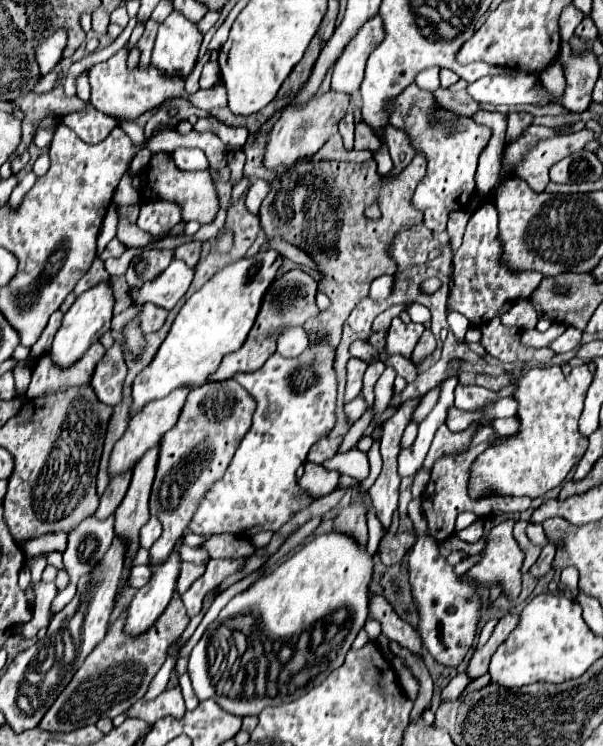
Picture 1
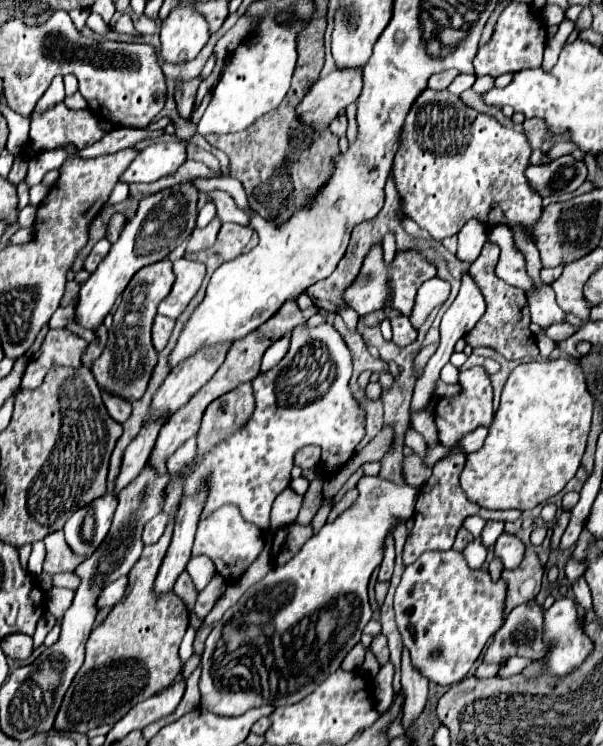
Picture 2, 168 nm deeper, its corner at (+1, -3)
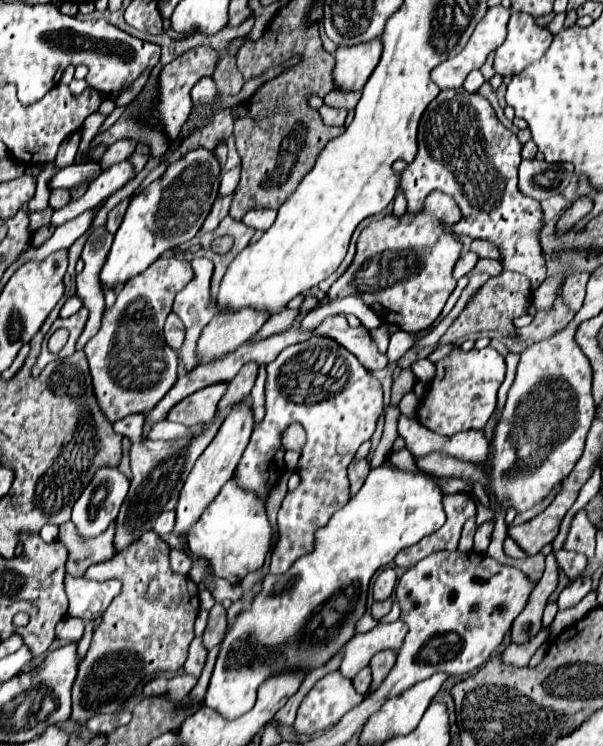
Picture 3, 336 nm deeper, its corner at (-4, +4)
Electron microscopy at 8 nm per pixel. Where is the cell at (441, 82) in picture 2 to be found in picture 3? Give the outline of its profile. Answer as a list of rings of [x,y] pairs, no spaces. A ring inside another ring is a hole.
[[[501,5],[487,9],[487,15],[479,21],[469,43],[465,45],[465,51],[437,65],[431,73],[431,79],[441,89],[461,87],[465,77],[473,69],[479,69],[487,61],[487,55],[505,41],[509,17],[511,17],[511,11]]]

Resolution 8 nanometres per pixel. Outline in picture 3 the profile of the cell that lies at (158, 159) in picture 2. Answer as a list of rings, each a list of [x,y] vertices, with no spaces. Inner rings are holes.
[[[123,161],[119,165],[113,165],[111,169],[103,171],[95,181],[89,183],[87,193],[81,199],[75,199],[71,203],[67,203],[63,209],[57,209],[53,213],[51,223],[53,225],[63,225],[65,221],[75,219],[77,215],[81,215],[83,211],[93,209],[97,203],[101,203],[103,199],[107,199],[111,193],[115,193],[117,189],[121,189],[133,175],[133,167],[131,163]]]

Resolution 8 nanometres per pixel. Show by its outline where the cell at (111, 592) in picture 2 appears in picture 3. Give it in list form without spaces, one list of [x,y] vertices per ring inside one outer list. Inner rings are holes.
[[[71,575],[65,577],[65,591],[69,597],[69,611],[67,617],[79,617],[79,619],[95,619],[99,617],[113,597],[121,591],[121,581],[91,581],[91,579],[75,579]]]

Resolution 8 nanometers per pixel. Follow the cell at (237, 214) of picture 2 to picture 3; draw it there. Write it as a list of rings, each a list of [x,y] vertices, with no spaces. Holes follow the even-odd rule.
[[[251,209],[241,221],[253,229],[267,231],[275,223],[275,217],[277,217],[277,211],[273,209]]]

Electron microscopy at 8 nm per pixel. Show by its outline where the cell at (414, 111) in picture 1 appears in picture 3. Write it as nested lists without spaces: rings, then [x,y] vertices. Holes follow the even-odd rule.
[[[443,89],[435,101],[427,107],[419,123],[419,153],[411,165],[395,163],[393,169],[401,171],[401,189],[405,191],[409,211],[415,213],[421,209],[425,197],[437,189],[455,199],[461,207],[463,219],[455,225],[455,231],[469,235],[473,239],[487,239],[495,243],[503,253],[505,271],[517,271],[531,279],[531,285],[537,289],[545,279],[545,259],[539,245],[541,229],[541,205],[531,197],[525,197],[517,189],[517,167],[521,163],[521,143],[517,135],[501,125],[491,103],[479,93],[467,93],[465,89]]]

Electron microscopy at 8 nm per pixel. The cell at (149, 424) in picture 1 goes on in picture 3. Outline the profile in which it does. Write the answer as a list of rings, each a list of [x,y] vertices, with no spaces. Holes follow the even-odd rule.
[[[239,309],[237,313],[215,317],[203,329],[197,345],[201,363],[207,363],[223,351],[233,351],[249,341],[269,317],[271,313],[257,313],[255,309]]]

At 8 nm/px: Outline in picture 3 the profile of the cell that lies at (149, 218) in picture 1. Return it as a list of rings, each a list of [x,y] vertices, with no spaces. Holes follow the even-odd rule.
[[[199,147],[183,155],[179,161],[169,163],[167,171],[135,195],[129,203],[125,219],[115,233],[111,253],[99,273],[101,283],[115,287],[117,283],[129,281],[133,275],[147,269],[163,251],[187,243],[197,235],[213,201],[217,199],[221,183],[219,161],[213,151]]]

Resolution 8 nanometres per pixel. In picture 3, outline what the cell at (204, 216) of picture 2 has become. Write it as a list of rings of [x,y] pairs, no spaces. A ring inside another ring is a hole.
[[[241,165],[233,167],[231,171],[223,173],[223,179],[221,179],[221,187],[219,187],[219,195],[229,195],[235,191],[237,187],[237,181],[239,181],[239,173],[241,173]]]

